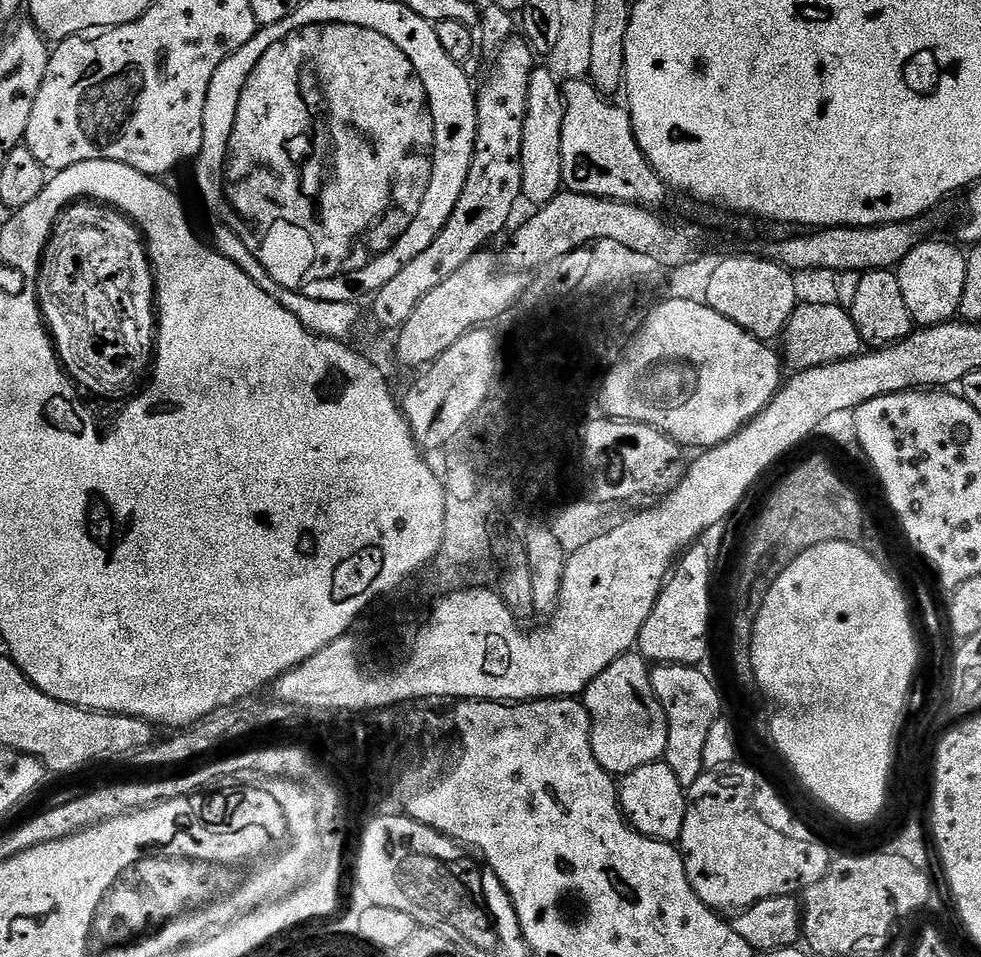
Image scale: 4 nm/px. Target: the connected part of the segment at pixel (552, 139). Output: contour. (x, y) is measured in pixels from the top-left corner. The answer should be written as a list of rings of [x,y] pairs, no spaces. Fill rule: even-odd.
[[[546,66],[533,68],[528,91],[528,117],[522,134],[522,196],[533,206],[550,202],[564,188],[565,107],[561,81]]]

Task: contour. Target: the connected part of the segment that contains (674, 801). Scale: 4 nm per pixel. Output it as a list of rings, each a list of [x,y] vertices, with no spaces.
[[[663,762],[638,766],[638,770],[627,772],[619,781],[620,807],[628,818],[628,823],[641,832],[643,836],[649,836],[655,840],[661,840],[667,844],[676,844],[682,834],[682,828],[686,822],[686,810],[688,809],[688,797],[682,782],[678,782],[674,770]]]

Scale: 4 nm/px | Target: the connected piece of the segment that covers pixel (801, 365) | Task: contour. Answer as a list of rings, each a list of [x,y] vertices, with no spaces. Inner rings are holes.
[[[799,303],[783,330],[783,340],[783,361],[787,367],[789,365],[796,372],[819,368],[835,361],[849,360],[859,355],[864,346],[857,327],[854,326],[851,313],[843,305],[836,303],[832,305]]]

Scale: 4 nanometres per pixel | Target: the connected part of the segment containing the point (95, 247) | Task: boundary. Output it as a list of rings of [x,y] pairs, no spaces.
[[[73,196],[71,200],[65,200],[65,205],[57,217],[52,218],[52,224],[48,224],[48,236],[44,236],[44,248],[40,248],[40,256],[36,256],[36,272],[28,276],[28,272],[18,273],[18,291],[22,294],[33,295],[37,307],[37,324],[40,324],[42,339],[47,343],[47,348],[52,352],[56,369],[61,372],[68,383],[68,368],[76,368],[76,376],[88,384],[88,388],[96,388],[96,392],[104,392],[104,396],[124,396],[129,392],[132,384],[136,384],[136,376],[146,376],[150,365],[154,360],[154,337],[156,333],[155,303],[155,277],[152,275],[152,265],[148,259],[147,247],[140,235],[139,228],[122,212],[108,207],[101,200],[87,200],[84,196]]]

